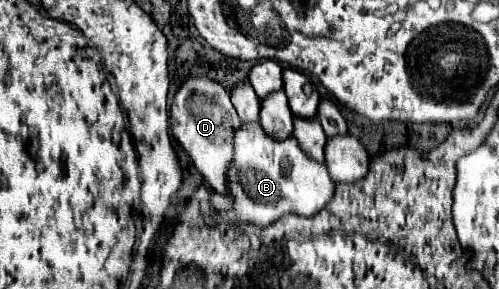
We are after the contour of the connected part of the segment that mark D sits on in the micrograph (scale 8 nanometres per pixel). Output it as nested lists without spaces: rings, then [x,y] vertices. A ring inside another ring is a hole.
[[[203,75],[187,77],[183,81],[171,105],[173,137],[177,139],[181,149],[191,157],[197,171],[221,195],[227,195],[225,173],[233,157],[233,135],[239,127],[241,121],[229,99],[229,91],[225,91],[217,81],[211,81]]]

